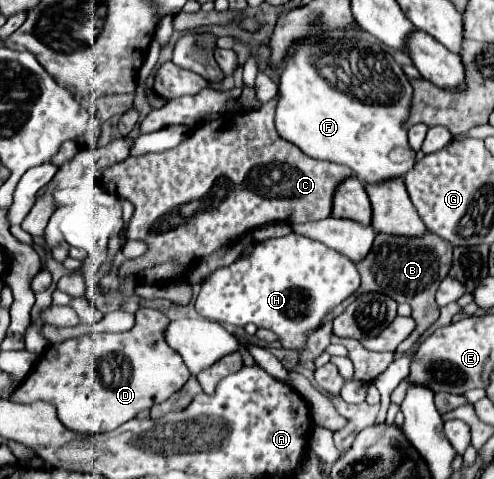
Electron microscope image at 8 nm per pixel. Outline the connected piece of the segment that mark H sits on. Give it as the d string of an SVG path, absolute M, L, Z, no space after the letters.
M293 233L257 241L251 253L241 255L233 265L209 273L197 295L195 309L205 319L233 327L255 323L279 335L283 349L299 353L325 315L357 289L359 271L355 263L319 241Z

